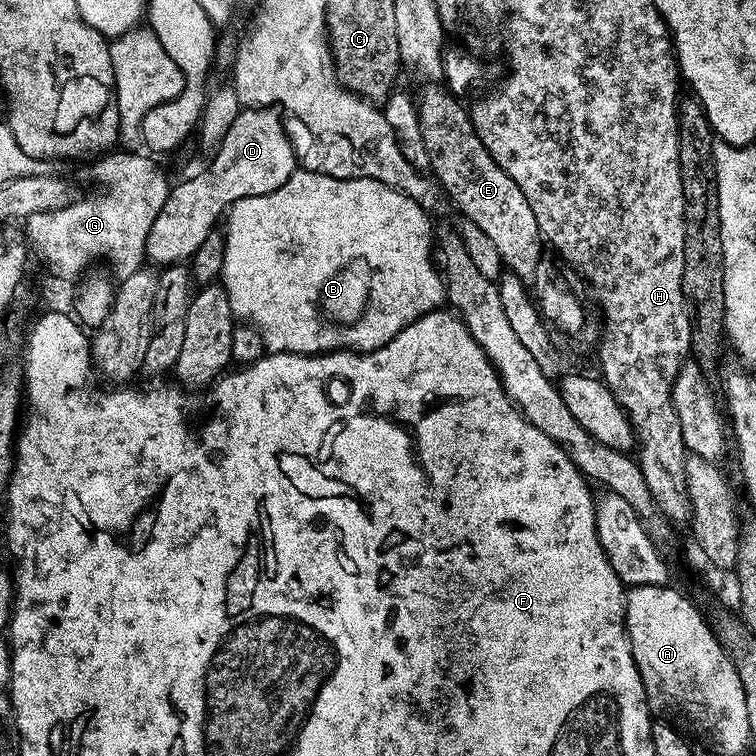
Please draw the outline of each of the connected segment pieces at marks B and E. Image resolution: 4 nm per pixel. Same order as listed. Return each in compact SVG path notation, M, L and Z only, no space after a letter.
M297 170L292 173L287 182L282 186L278 186L278 190L274 190L270 194L262 194L261 196L251 196L250 198L242 198L238 202L234 202L228 206L226 213L226 221L228 225L222 228L224 233L224 241L226 242L226 262L222 262L222 270L220 271L220 280L222 287L226 290L226 294L230 298L230 310L233 317L237 321L243 322L245 325L251 326L258 330L258 334L262 334L262 342L265 349L269 353L274 352L301 352L304 356L314 356L322 352L338 352L347 350L350 352L373 352L382 346L386 346L386 342L390 342L390 338L394 338L402 330L406 330L406 326L410 326L418 318L422 318L428 312L437 311L445 303L446 293L444 290L444 277L439 268L436 266L434 259L434 236L432 240L432 224L429 213L418 202L414 202L414 198L410 198L399 188L391 188L377 180L367 180L366 178L358 178L357 180L339 180L333 176L327 176L321 172L305 172Z
M432 82L418 95L416 113L422 126L422 142L426 142L426 154L428 155L428 168L441 189L460 207L460 216L465 220L474 222L488 237L494 241L498 254L504 259L504 266L507 271L517 275L522 281L532 282L532 279L540 272L540 244L542 237L538 218L534 218L534 210L530 210L530 202L522 190L518 190L518 182L494 162L490 150L482 146L482 138L472 125L472 118L467 107L459 104L457 97L449 92L447 87Z

